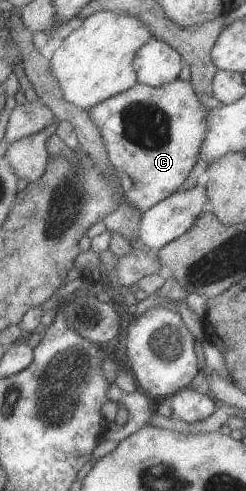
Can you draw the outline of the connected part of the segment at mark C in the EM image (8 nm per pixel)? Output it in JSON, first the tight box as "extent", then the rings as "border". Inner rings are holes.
{"extent":[85,79,207,213],"border":[[[175,79],[158,87],[151,87],[143,82],[135,83],[127,90],[97,102],[85,112],[89,114],[91,122],[97,126],[101,134],[101,144],[105,148],[107,160],[115,170],[126,205],[142,213],[172,195],[179,186],[184,186],[187,176],[199,158],[201,140],[205,138],[207,128],[207,110],[195,96],[189,81]]]}

